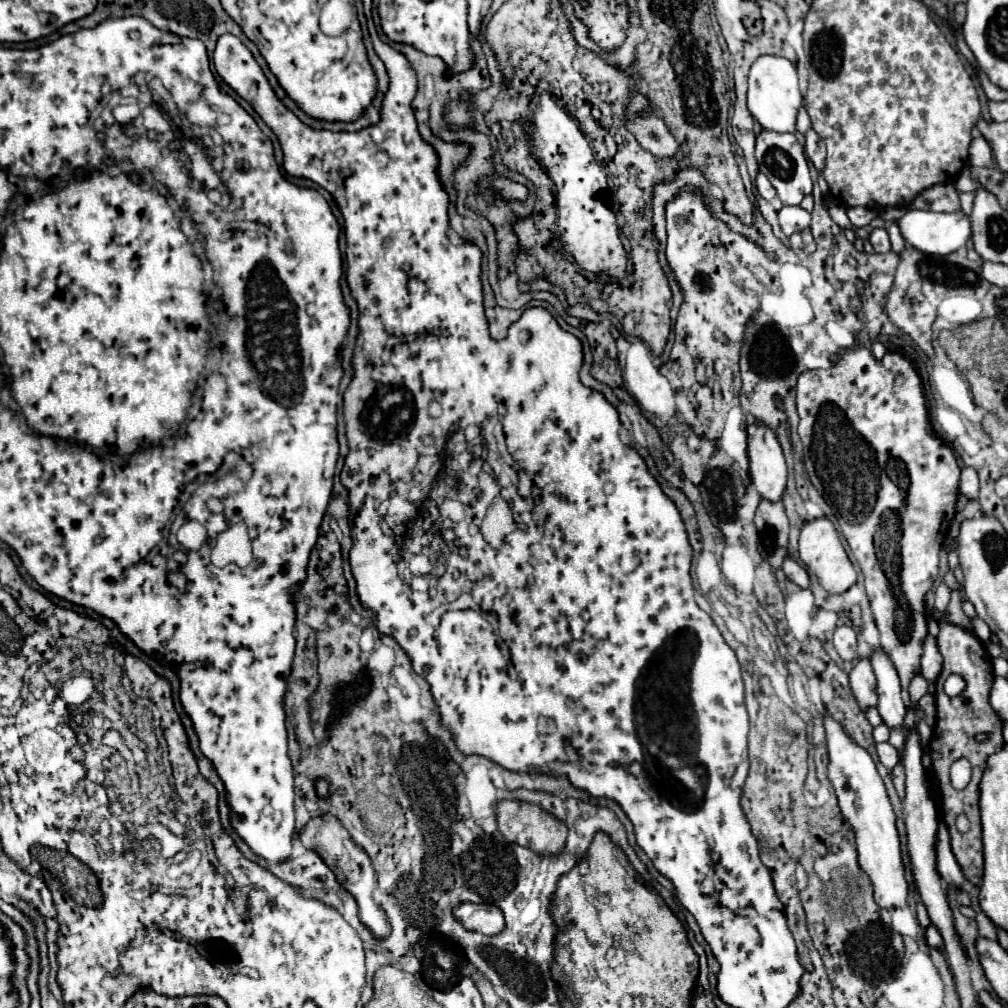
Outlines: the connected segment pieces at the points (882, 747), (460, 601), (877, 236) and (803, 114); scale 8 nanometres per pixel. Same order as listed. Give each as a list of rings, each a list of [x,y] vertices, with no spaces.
[[[883,742],[883,744],[877,744],[877,754],[879,754],[879,760],[883,766],[887,766],[889,770],[893,770],[899,762],[899,754],[897,750],[889,744],[889,742]]]
[[[464,593],[460,595],[456,601],[451,603],[449,605],[450,610],[464,610],[464,609],[476,609],[478,608],[478,605],[476,604],[475,601],[473,601],[473,598],[471,594]]]
[[[875,228],[869,236],[869,242],[873,244],[875,252],[889,252],[891,250],[891,242],[889,242],[889,236],[887,236],[885,228]]]
[[[803,102],[803,106],[799,108],[799,114],[797,114],[797,132],[807,132],[811,128],[811,120],[809,120],[809,114],[807,114],[807,104]]]

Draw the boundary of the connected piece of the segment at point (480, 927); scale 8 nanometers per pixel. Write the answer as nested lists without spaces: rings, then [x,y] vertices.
[[[463,902],[455,908],[455,916],[465,916],[457,918],[465,928],[481,934],[499,934],[505,928],[505,918],[503,912],[493,906],[493,904],[473,904],[473,902]]]

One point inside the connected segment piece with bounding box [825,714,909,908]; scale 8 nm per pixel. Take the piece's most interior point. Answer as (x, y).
(863, 801)

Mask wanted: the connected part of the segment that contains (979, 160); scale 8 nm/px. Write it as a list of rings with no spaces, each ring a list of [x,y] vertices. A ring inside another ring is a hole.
[[[977,136],[969,148],[969,164],[971,166],[993,166],[993,152],[985,136]]]

